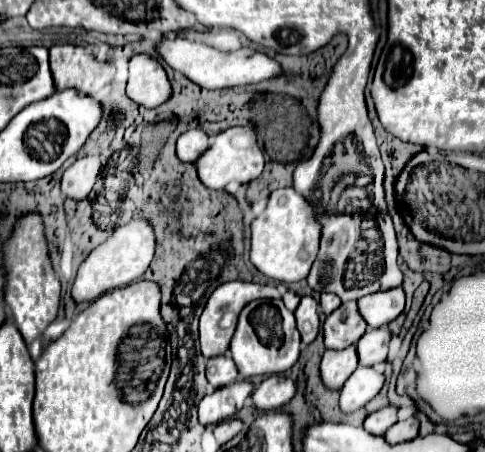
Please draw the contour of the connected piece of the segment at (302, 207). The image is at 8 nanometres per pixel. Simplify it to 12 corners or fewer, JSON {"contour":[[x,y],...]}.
{"contour":[[276,189],[252,221],[250,261],[266,277],[308,277],[320,249],[312,205]]}

